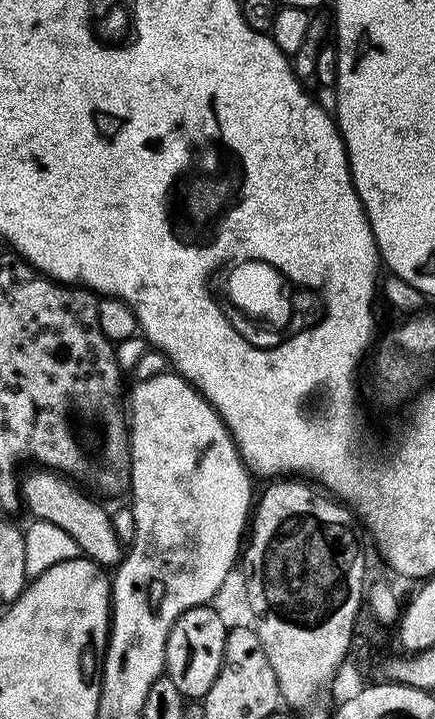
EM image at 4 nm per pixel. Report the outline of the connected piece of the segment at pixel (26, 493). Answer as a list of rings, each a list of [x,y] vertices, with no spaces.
[[[36,470],[36,473],[26,476],[22,484],[22,498],[26,508],[36,516],[34,517],[41,523],[59,526],[65,530],[66,534],[74,538],[81,553],[89,560],[94,561],[100,567],[106,570],[114,570],[123,563],[126,555],[125,547],[122,548],[120,538],[114,528],[111,516],[94,500],[77,490],[67,477],[59,473],[49,472],[47,470]]]

